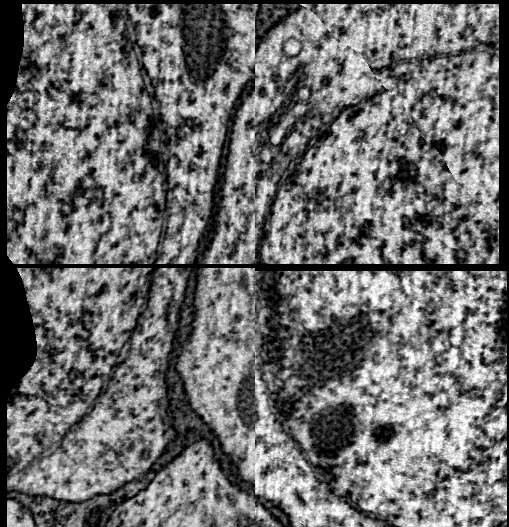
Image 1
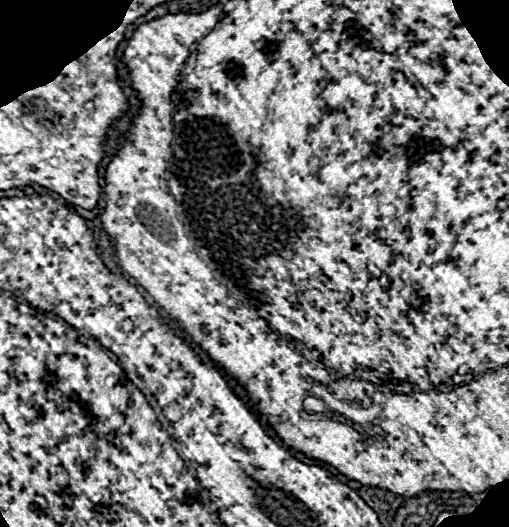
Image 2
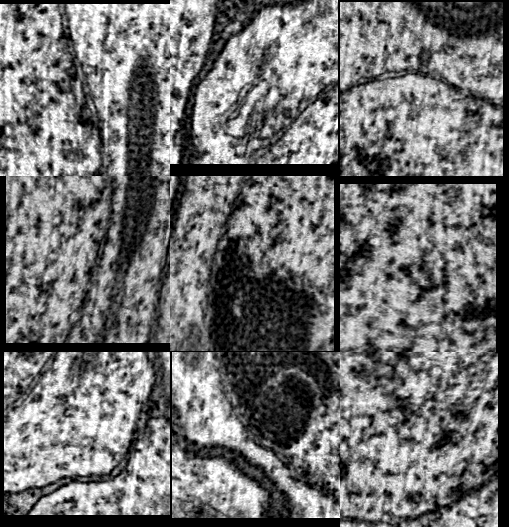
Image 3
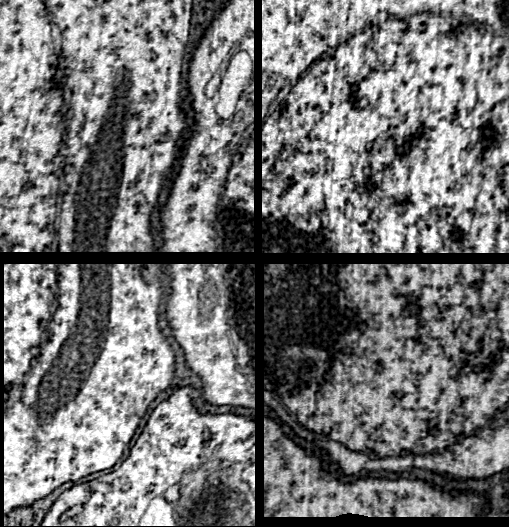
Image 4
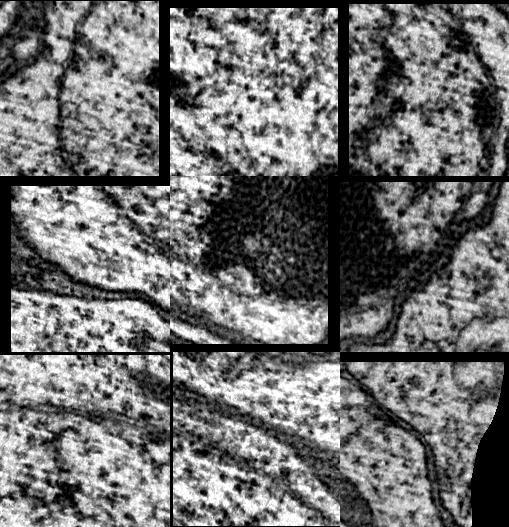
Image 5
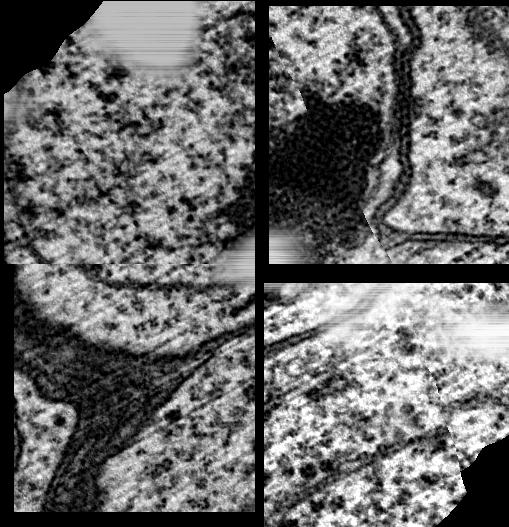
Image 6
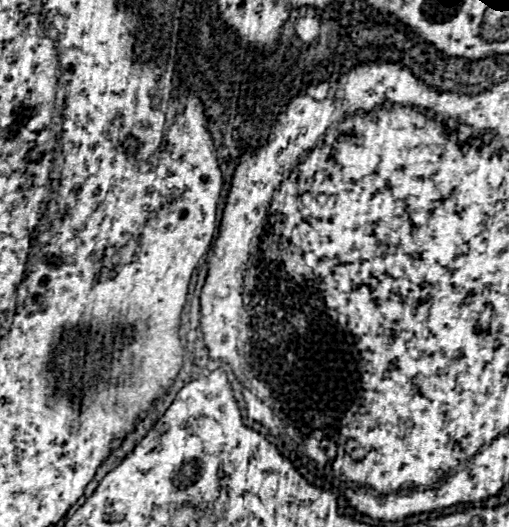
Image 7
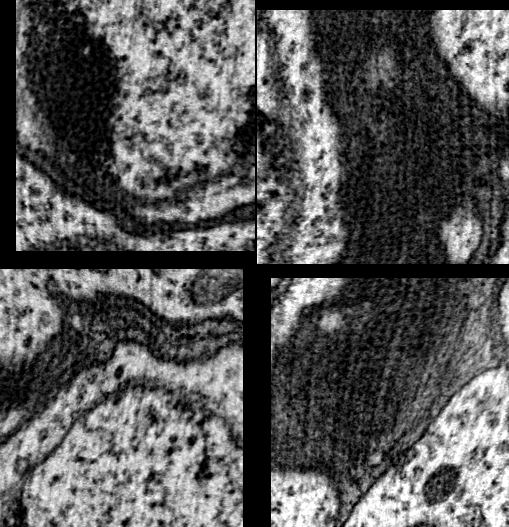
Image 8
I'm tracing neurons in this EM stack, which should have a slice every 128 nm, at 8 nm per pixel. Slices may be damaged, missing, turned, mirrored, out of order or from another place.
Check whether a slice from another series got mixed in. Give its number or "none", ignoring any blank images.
none

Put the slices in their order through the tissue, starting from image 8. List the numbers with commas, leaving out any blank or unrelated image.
8, 7, 6, 5, 4, 3, 2, 1

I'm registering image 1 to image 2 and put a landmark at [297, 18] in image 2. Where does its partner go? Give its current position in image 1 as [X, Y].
[474, 485]

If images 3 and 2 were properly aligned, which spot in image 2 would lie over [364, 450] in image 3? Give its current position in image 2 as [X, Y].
[268, 67]

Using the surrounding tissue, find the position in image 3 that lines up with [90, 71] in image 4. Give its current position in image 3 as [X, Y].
[109, 98]

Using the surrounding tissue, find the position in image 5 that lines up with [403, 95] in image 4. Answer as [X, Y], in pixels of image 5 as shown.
[128, 81]

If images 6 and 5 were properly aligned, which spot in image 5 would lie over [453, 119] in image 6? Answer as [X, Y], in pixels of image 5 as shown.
[457, 299]

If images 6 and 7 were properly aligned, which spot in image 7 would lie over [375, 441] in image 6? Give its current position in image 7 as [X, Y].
[65, 258]

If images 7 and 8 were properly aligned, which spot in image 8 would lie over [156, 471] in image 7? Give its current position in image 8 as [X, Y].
[407, 488]

